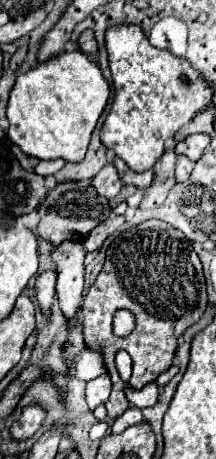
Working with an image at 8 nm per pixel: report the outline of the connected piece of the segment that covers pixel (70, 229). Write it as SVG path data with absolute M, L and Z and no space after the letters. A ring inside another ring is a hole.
M60 183L56 185L44 205L38 209L40 213L40 223L38 223L38 237L42 237L44 241L52 243L54 247L64 243L64 241L82 241L90 235L90 231L94 227L98 227L100 223L104 223L110 215L110 205L108 199L98 195L96 189L92 189L92 185L82 185L82 183Z

